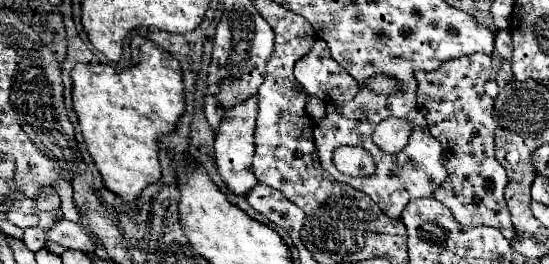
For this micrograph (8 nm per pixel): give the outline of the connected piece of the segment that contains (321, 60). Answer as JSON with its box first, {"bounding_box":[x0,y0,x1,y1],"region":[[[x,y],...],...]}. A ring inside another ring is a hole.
{"bounding_box":[296,40,360,102],"region":[[[316,40],[308,56],[296,62],[296,80],[308,94],[314,94],[325,102],[348,102],[360,90],[360,84],[328,54],[328,44]]]}

